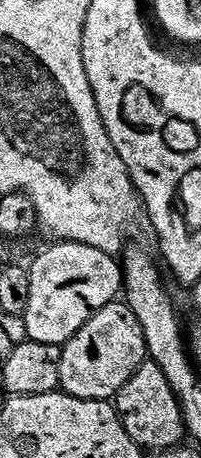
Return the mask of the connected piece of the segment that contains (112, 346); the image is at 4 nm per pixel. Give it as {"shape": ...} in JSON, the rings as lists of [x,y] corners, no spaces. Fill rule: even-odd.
{"shape":[[[113,303],[98,311],[62,346],[60,389],[87,401],[108,401],[140,370],[148,357],[143,329],[127,304]]]}

